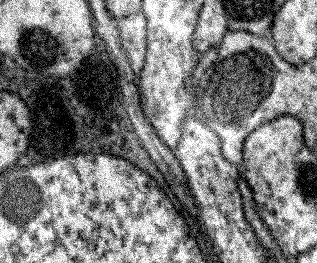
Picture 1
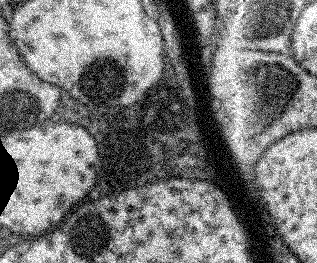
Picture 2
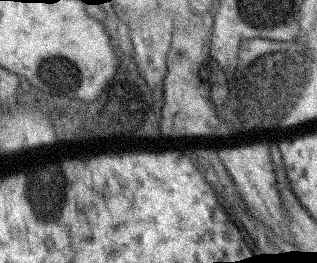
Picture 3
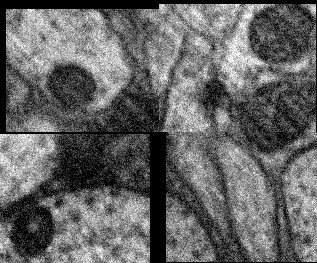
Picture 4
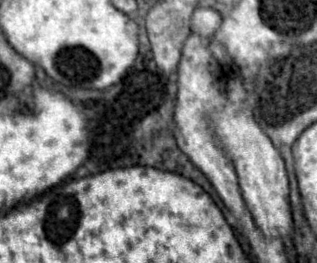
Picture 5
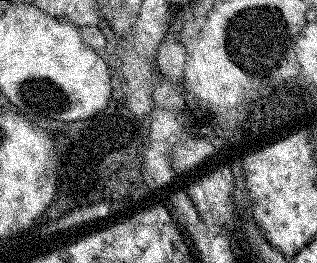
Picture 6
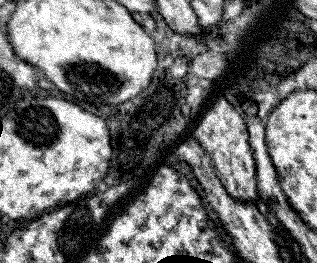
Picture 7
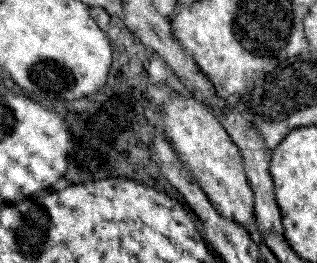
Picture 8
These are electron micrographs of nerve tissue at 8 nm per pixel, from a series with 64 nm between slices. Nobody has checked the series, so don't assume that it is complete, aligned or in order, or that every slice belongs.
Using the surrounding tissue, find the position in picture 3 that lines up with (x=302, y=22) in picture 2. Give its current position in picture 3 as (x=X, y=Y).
(x=302, y=9)

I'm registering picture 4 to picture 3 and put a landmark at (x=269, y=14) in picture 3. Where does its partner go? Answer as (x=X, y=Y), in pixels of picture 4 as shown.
(x=281, y=46)

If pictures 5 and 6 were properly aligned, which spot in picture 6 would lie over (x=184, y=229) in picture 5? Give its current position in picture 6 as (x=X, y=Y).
(x=130, y=228)

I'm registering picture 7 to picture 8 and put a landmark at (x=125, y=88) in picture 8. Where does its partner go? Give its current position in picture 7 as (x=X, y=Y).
(x=167, y=88)

